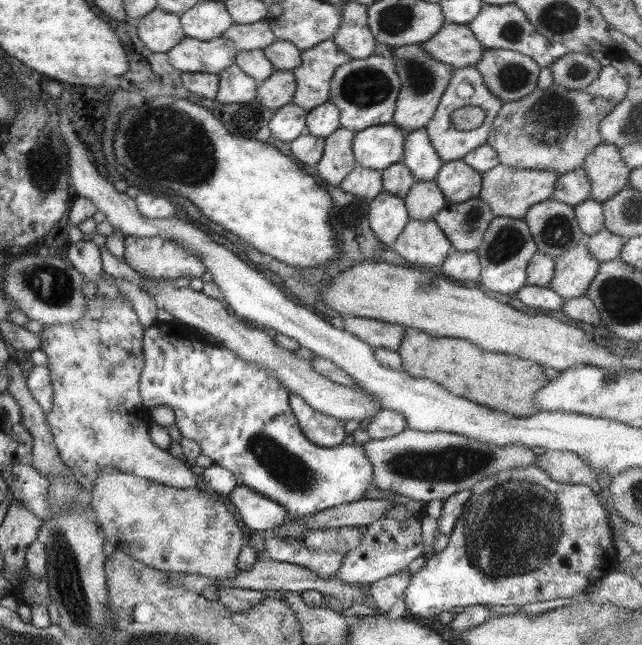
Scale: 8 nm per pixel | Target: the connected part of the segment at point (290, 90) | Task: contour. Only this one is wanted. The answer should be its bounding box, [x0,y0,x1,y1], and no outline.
[253,70,296,108]

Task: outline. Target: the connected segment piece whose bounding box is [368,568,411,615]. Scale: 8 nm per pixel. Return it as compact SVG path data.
M405 568L401 572L368 584L369 596L377 612L382 612L384 615L393 608L395 601L403 596L410 576L411 574L407 573Z

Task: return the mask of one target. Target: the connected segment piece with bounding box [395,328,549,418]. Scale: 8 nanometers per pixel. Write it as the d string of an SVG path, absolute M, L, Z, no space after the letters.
M405 328L401 344L395 352L401 358L401 369L408 376L427 378L440 384L453 396L517 418L527 418L537 412L533 393L549 382L542 373L542 366L532 361L481 350L459 338L431 337L411 328Z

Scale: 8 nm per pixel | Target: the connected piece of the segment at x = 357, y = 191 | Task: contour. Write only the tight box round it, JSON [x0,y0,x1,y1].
[340,167,382,200]

